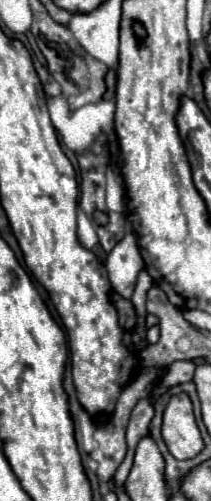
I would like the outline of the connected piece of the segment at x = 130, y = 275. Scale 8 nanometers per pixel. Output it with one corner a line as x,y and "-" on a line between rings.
127,230
123,240
109,252
105,266
113,290
129,300
135,288
137,274
143,270
143,258
139,254
135,234
131,230

